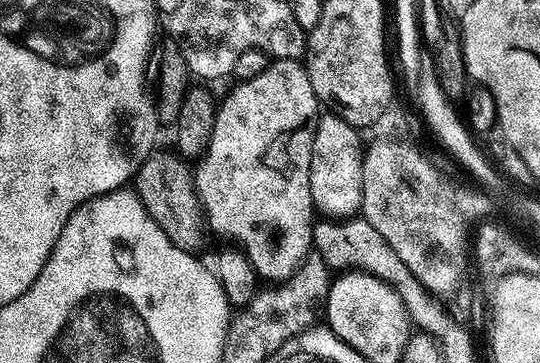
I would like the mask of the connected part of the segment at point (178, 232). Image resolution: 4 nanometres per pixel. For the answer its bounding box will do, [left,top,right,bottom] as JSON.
[134,148,206,251]

